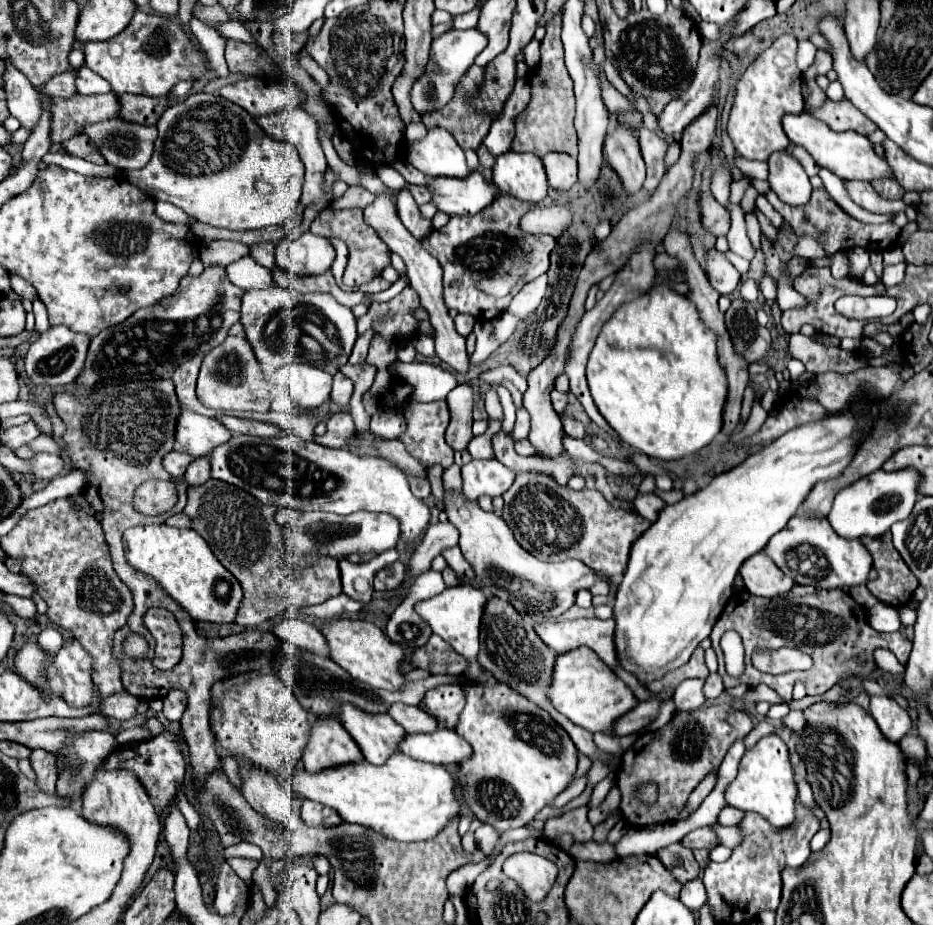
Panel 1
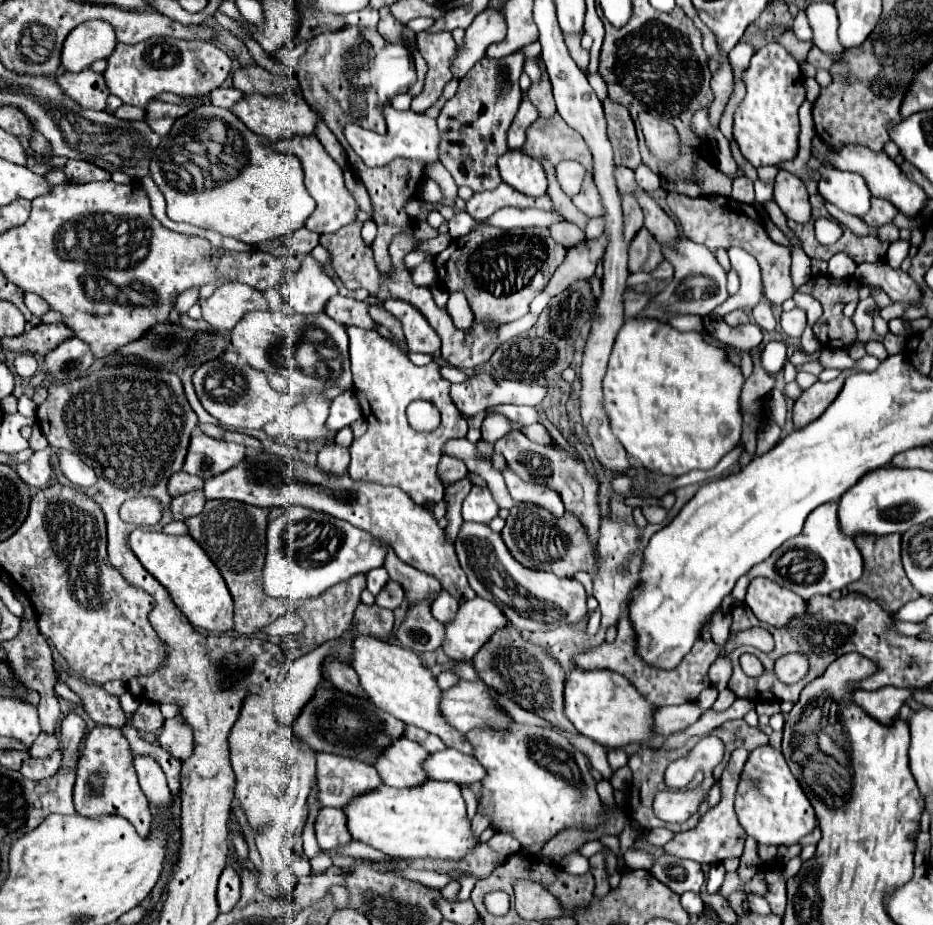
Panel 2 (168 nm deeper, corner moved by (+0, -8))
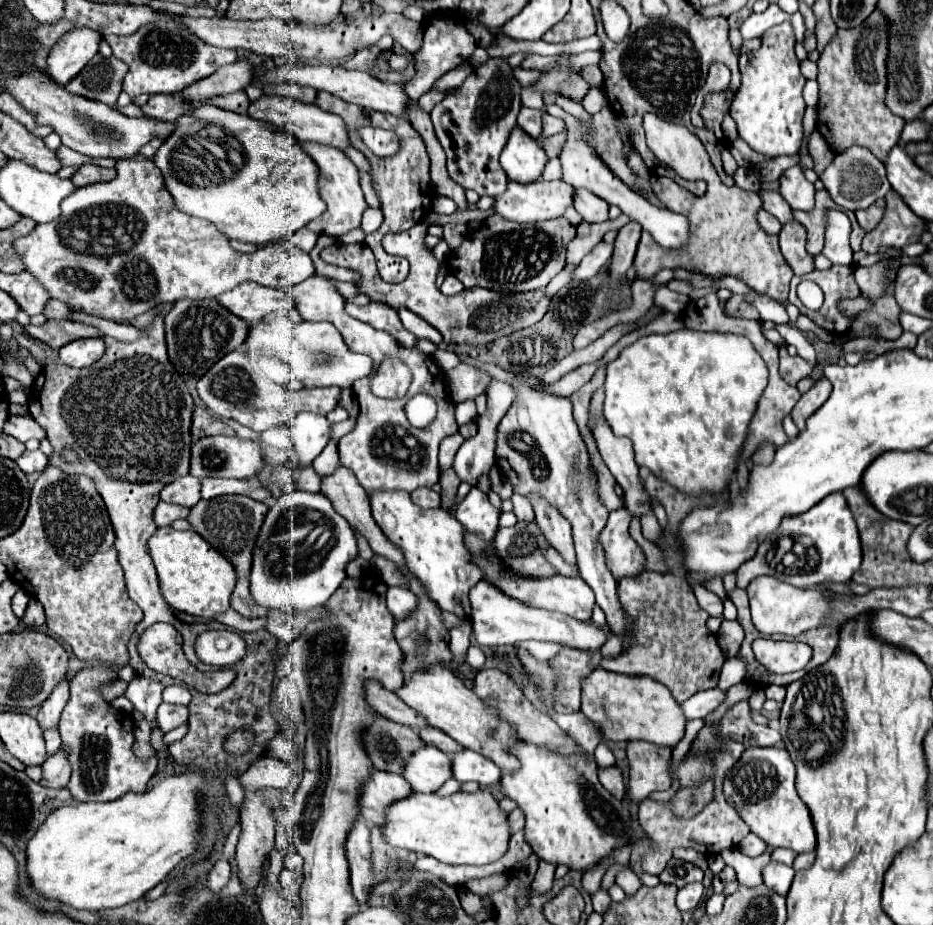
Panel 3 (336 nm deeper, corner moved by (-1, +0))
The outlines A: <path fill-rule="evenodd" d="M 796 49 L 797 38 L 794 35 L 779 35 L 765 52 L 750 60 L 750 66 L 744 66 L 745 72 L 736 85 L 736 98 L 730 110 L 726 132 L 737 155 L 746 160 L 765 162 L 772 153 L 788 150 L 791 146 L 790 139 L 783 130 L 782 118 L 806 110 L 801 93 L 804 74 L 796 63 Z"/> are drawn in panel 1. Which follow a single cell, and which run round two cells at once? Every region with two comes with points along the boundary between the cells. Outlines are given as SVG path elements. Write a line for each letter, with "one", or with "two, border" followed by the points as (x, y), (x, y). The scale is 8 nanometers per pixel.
A: one

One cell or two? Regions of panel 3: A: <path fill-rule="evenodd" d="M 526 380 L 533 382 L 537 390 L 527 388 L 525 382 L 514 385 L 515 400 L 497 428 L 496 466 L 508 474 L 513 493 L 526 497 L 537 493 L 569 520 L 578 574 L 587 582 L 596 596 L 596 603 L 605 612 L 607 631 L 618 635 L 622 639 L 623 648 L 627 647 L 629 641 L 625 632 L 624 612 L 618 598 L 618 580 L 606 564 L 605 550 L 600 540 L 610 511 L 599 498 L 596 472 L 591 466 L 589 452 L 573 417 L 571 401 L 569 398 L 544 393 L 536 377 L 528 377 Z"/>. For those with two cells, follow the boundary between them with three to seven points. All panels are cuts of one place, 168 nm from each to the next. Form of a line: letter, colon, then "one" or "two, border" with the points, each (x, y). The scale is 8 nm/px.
A: one

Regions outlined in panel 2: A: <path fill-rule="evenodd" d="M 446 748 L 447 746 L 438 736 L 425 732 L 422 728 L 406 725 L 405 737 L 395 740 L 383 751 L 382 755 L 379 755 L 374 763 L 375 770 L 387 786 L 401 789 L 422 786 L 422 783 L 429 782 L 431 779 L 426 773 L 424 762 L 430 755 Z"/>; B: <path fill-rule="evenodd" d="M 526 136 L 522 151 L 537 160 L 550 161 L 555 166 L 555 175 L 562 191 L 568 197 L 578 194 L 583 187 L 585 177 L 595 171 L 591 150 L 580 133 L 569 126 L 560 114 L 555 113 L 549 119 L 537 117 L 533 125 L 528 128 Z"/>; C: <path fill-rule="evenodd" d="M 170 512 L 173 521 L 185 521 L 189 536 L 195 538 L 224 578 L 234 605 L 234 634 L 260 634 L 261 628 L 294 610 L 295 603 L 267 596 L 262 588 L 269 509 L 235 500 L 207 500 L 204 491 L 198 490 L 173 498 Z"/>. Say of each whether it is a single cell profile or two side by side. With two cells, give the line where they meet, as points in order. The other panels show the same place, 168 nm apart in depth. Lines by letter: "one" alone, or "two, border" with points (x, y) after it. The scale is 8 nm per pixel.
A: two, border (404, 737), (417, 742), (430, 754)
B: two, border (555, 166), (562, 160), (574, 160), (579, 162), (590, 173)
C: two, border (207, 500), (200, 513), (187, 517), (184, 520)

